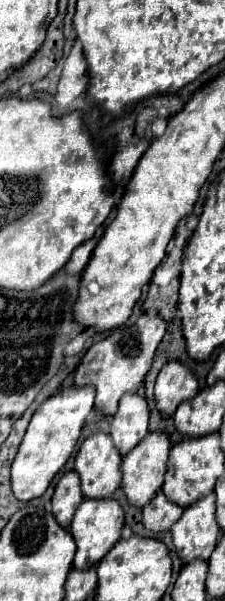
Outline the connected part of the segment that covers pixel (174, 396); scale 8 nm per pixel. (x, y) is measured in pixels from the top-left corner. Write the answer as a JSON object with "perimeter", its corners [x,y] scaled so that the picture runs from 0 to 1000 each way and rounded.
{"perimeter":[[[742,602],[689,636],[689,669],[698,682],[724,696],[769,692],[787,676],[822,666],[849,666],[884,652],[876,629],[804,606],[804,602]]]}

